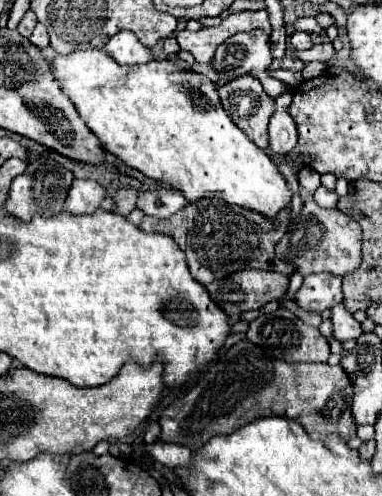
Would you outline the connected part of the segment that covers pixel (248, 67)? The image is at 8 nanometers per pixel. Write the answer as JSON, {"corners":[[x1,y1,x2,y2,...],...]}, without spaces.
{"corners":[[250,30,238,32,236,36,230,36,230,40,224,40,216,50,212,66,226,72,228,78,254,72,254,76,268,90,270,98,278,98,286,92,286,84,264,72,270,62,270,36,264,30]]}

